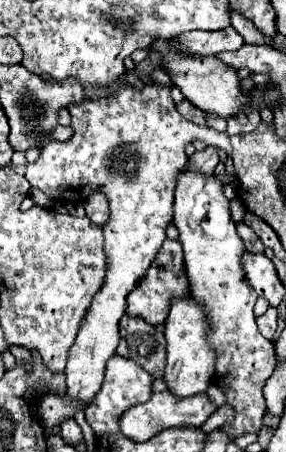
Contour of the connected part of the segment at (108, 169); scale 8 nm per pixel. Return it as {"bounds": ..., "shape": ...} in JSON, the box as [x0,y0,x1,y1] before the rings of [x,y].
{"bounds":[26,84,232,404],"shape":[[[130,84],[118,86],[118,90],[108,98],[84,100],[78,104],[70,104],[68,112],[72,116],[72,138],[66,142],[52,140],[46,142],[36,162],[26,164],[26,180],[42,190],[48,198],[54,200],[70,200],[84,202],[92,192],[102,192],[110,202],[110,220],[104,226],[104,250],[108,256],[108,274],[102,290],[94,296],[88,314],[82,320],[76,342],[70,348],[68,364],[66,364],[66,394],[84,404],[90,404],[94,396],[100,392],[104,382],[104,368],[110,356],[116,354],[118,346],[118,320],[126,312],[126,296],[138,284],[138,280],[146,274],[148,266],[156,258],[162,242],[166,240],[166,226],[172,222],[172,204],[174,204],[174,186],[176,174],[186,166],[186,144],[194,140],[202,140],[208,146],[222,148],[228,156],[232,156],[232,144],[226,132],[216,132],[208,126],[196,126],[186,120],[178,110],[176,102],[170,96],[170,86],[162,84],[144,84],[142,90]]]}

